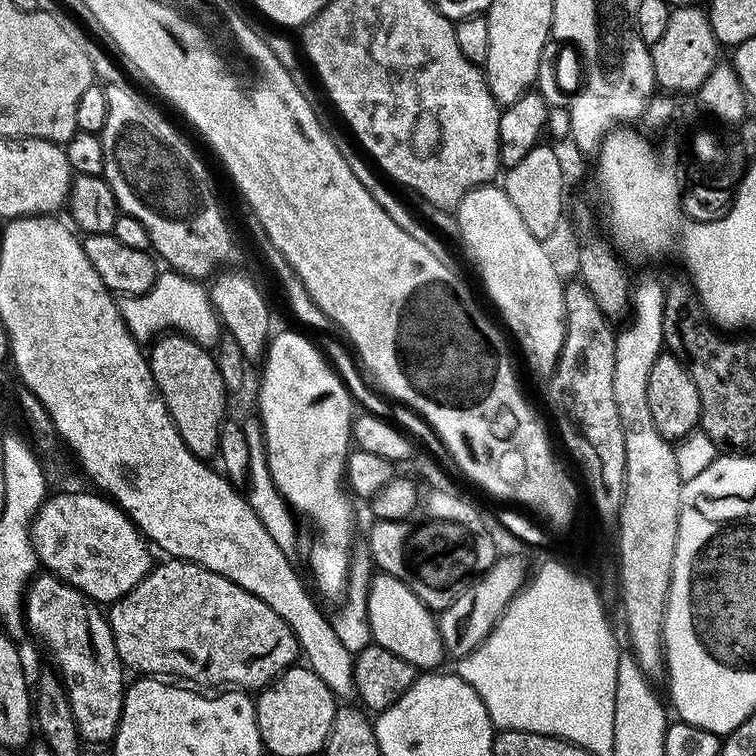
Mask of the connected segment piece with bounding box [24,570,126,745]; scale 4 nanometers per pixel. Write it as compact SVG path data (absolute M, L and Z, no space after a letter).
M44 570L33 576L28 583L28 591L24 594L24 618L27 631L33 632L40 639L41 646L48 651L48 656L56 667L53 668L55 675L59 676L61 684L64 685L64 692L68 696L70 710L74 714L74 722L80 731L81 741L85 745L108 744L115 741L124 709L126 669L114 646L112 627L108 625L107 615L102 611L101 605L91 600L82 590L70 586L64 580Z

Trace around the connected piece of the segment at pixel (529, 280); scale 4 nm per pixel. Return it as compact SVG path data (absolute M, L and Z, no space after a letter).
M485 186L482 188L475 188L470 190L462 198L460 207L455 209L454 216L456 216L456 228L460 231L460 240L464 243L464 248L466 251L472 255L472 260L476 263L476 268L480 271L480 280L484 283L484 288L488 291L488 296L490 299L496 303L496 308L500 311L500 316L504 319L503 327L507 329L510 333L512 331L511 339L517 340L520 343L520 352L524 355L524 360L528 363L528 368L536 376L544 376L543 378L551 377L552 373L556 370L556 363L558 358L562 354L562 342L566 338L566 302L564 301L564 285L565 281L560 280L560 272L556 269L556 264L552 261L552 256L547 252L545 241L534 238L534 234L530 234L530 229L525 226L522 222L522 217L518 215L518 209L516 209L513 204L510 203L510 198L506 198L503 187L500 186Z

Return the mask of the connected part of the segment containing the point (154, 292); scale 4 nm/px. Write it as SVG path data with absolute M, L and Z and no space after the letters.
M164 270L157 275L154 286L150 286L146 294L123 297L119 301L120 313L133 338L137 342L148 342L161 334L173 332L189 336L206 349L219 345L222 335L220 317L212 307L209 289L205 285L203 288L200 284L203 283L199 279L183 276L180 272Z

